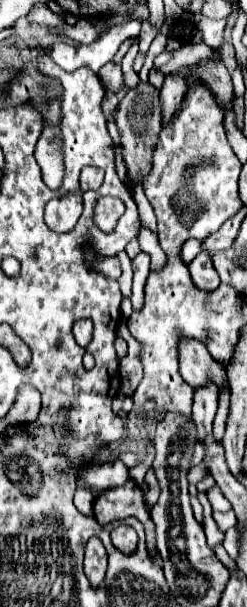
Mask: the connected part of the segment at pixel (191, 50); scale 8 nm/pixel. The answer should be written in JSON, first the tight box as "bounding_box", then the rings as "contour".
{"bounding_box":[156,43,220,76],"contour":[[[205,43],[198,45],[185,45],[175,51],[173,58],[165,65],[156,67],[157,70],[166,76],[177,72],[181,67],[191,66],[200,61],[219,59],[220,56]]]}

